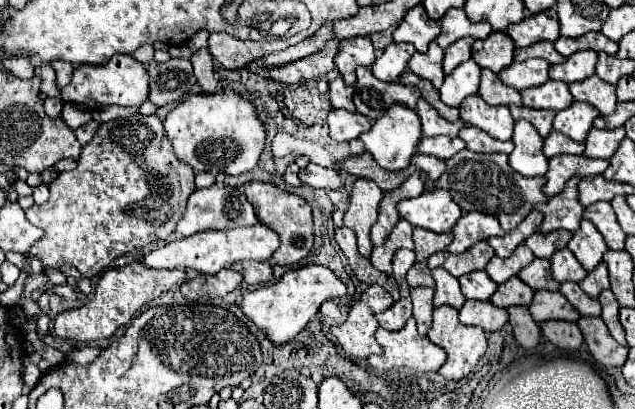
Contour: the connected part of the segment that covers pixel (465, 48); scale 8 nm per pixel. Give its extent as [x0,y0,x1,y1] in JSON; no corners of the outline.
[443,37,475,75]

